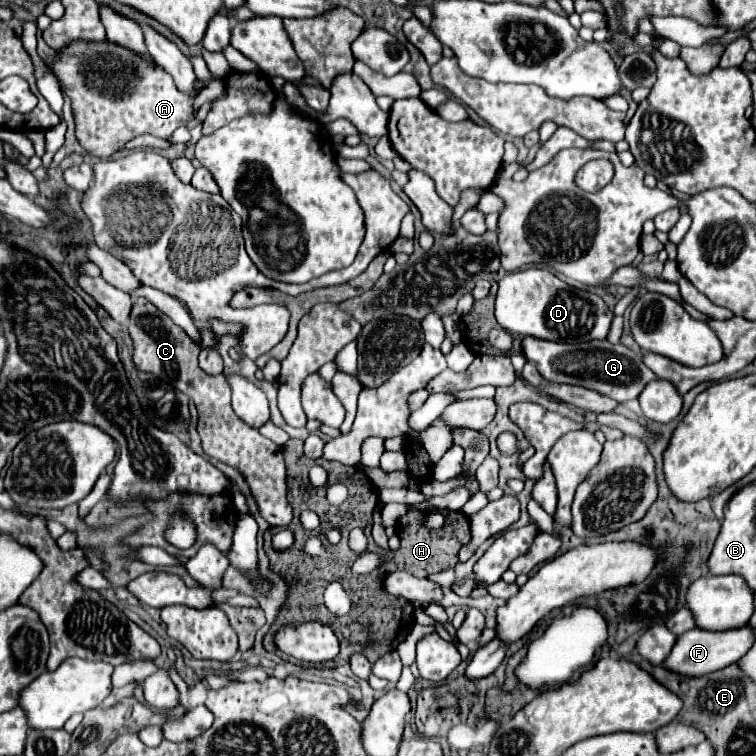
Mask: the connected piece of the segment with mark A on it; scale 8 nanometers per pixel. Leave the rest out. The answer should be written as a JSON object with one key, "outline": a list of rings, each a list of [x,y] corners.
{"outline":[[[107,39],[105,43],[69,43],[69,47],[57,51],[53,69],[61,87],[69,89],[79,145],[99,159],[109,159],[117,151],[123,151],[127,141],[143,133],[171,137],[193,115],[195,89],[203,89],[203,85],[217,79],[215,75],[207,81],[197,79],[191,93],[177,91],[173,77],[161,65],[143,55],[133,55],[127,47],[117,47],[117,43],[109,43]]]}

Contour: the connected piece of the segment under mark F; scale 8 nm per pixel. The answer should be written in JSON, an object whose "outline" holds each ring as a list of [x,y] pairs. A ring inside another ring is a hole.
{"outline":[[[749,625],[737,631],[723,633],[691,629],[685,635],[677,637],[677,643],[673,645],[673,651],[669,653],[669,659],[665,659],[663,667],[669,667],[669,671],[681,671],[681,675],[709,675],[713,671],[719,671],[721,667],[729,667],[729,663],[739,661],[749,651],[751,645],[753,645],[753,627]]]}

